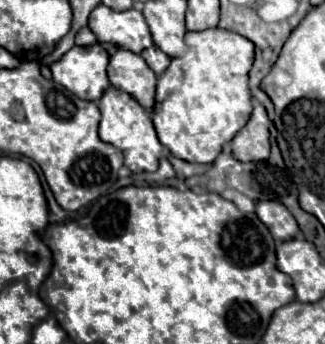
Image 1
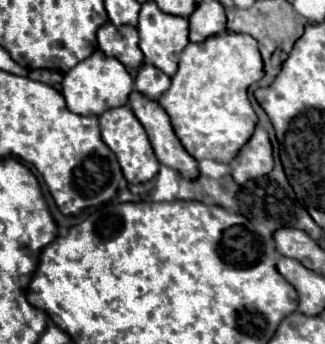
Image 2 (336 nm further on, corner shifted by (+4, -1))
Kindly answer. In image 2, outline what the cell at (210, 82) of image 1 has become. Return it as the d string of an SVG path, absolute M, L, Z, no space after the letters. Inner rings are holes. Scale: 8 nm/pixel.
M223 31L183 49L179 69L171 77L171 87L159 97L159 105L171 117L175 135L193 159L229 163L249 141L257 115L249 103L247 89L261 77L261 55L257 41L249 35Z

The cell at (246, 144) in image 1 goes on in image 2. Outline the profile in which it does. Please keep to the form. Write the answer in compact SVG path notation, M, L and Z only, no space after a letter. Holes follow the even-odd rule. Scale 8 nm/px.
M257 125L251 139L241 147L237 157L231 161L231 175L239 185L243 185L247 179L263 177L271 169L273 169L271 143L265 129Z

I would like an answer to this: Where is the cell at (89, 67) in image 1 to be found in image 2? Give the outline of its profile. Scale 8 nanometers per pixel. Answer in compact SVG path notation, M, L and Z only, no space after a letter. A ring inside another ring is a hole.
M95 51L81 63L77 63L71 71L63 75L63 97L67 101L67 109L77 115L101 115L111 107L127 105L127 97L133 91L133 79L127 69L115 61L115 57L107 57L103 51Z

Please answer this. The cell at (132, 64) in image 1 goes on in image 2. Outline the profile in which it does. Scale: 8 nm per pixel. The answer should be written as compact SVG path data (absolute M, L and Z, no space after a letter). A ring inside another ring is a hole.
M131 91L129 107L133 109L135 117L145 127L159 163L173 167L187 179L195 179L199 175L197 161L179 143L179 139L171 127L169 115L159 107L159 103L145 97L139 91Z

